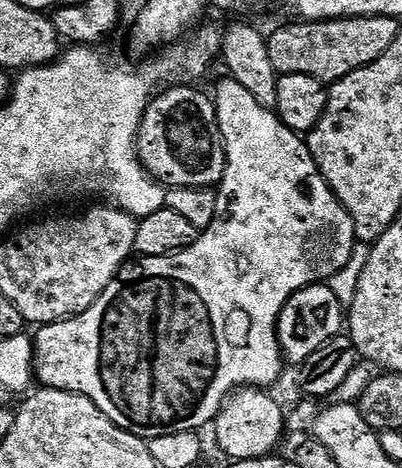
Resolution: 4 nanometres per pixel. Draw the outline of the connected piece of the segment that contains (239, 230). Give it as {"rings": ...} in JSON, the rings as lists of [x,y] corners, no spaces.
{"rings":[[[223,78],[223,82],[212,90],[222,140],[226,143],[226,171],[216,190],[218,207],[214,223],[207,230],[201,231],[197,240],[178,254],[144,258],[137,263],[139,266],[130,264],[119,270],[114,282],[104,288],[101,296],[84,313],[41,327],[37,331],[38,338],[33,339],[36,378],[43,387],[67,390],[92,400],[92,404],[96,404],[96,408],[100,408],[100,412],[104,412],[104,416],[108,416],[112,424],[132,432],[137,438],[149,440],[156,436],[172,436],[172,432],[201,431],[201,426],[209,427],[213,423],[222,410],[222,405],[234,391],[243,388],[270,388],[281,376],[282,366],[284,367],[282,345],[278,342],[278,318],[288,300],[306,286],[325,283],[336,272],[340,272],[340,268],[348,264],[356,245],[354,222],[350,213],[338,203],[338,197],[332,193],[330,185],[318,171],[318,166],[310,155],[307,139],[288,129],[275,111],[261,107],[256,97],[234,78]]]}

